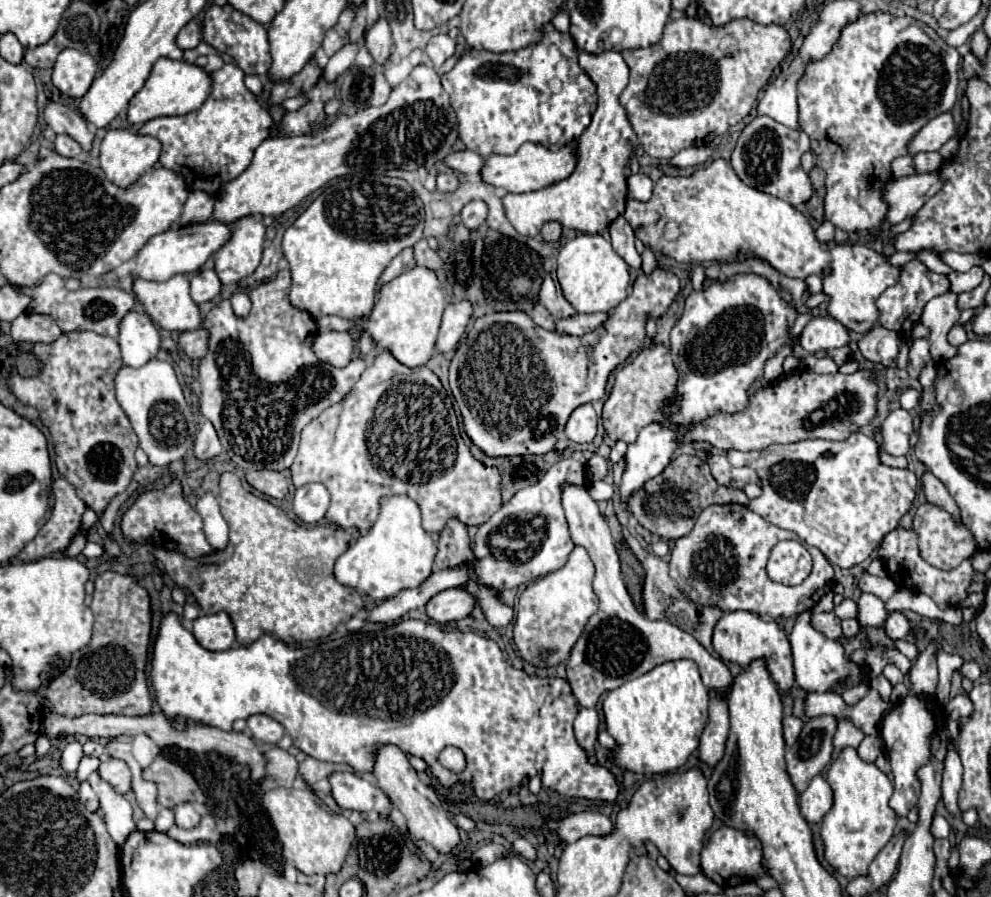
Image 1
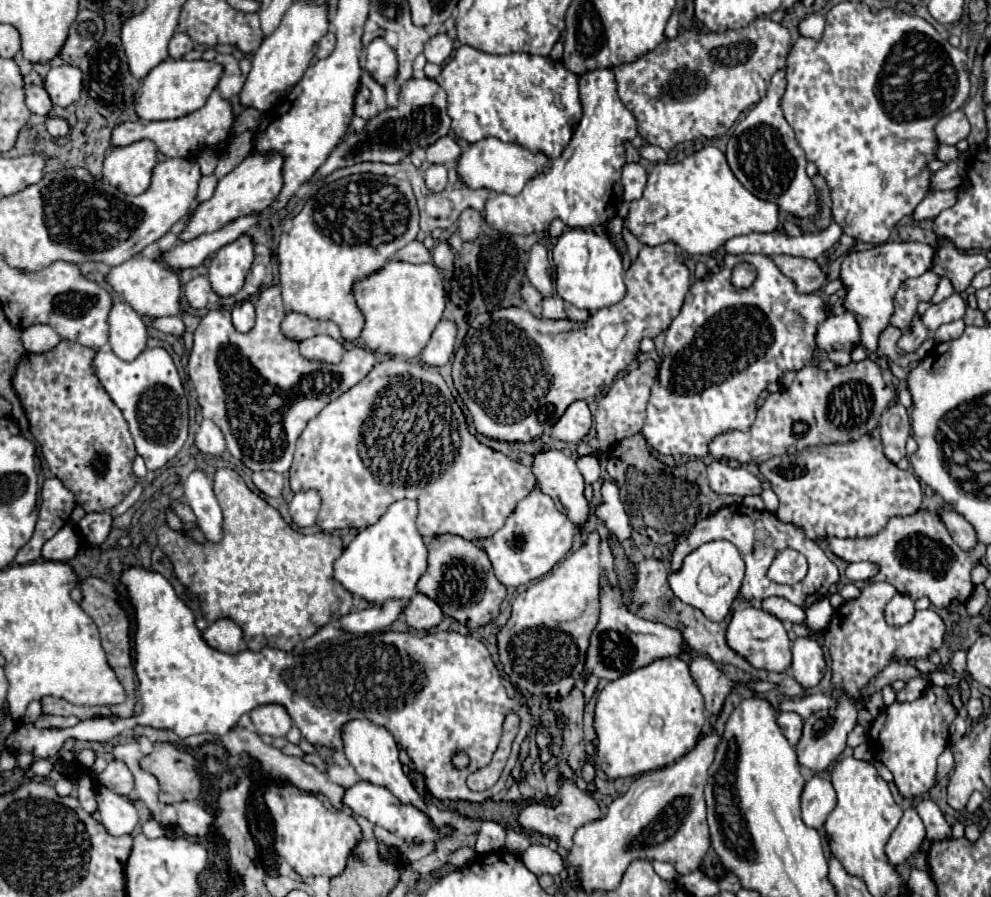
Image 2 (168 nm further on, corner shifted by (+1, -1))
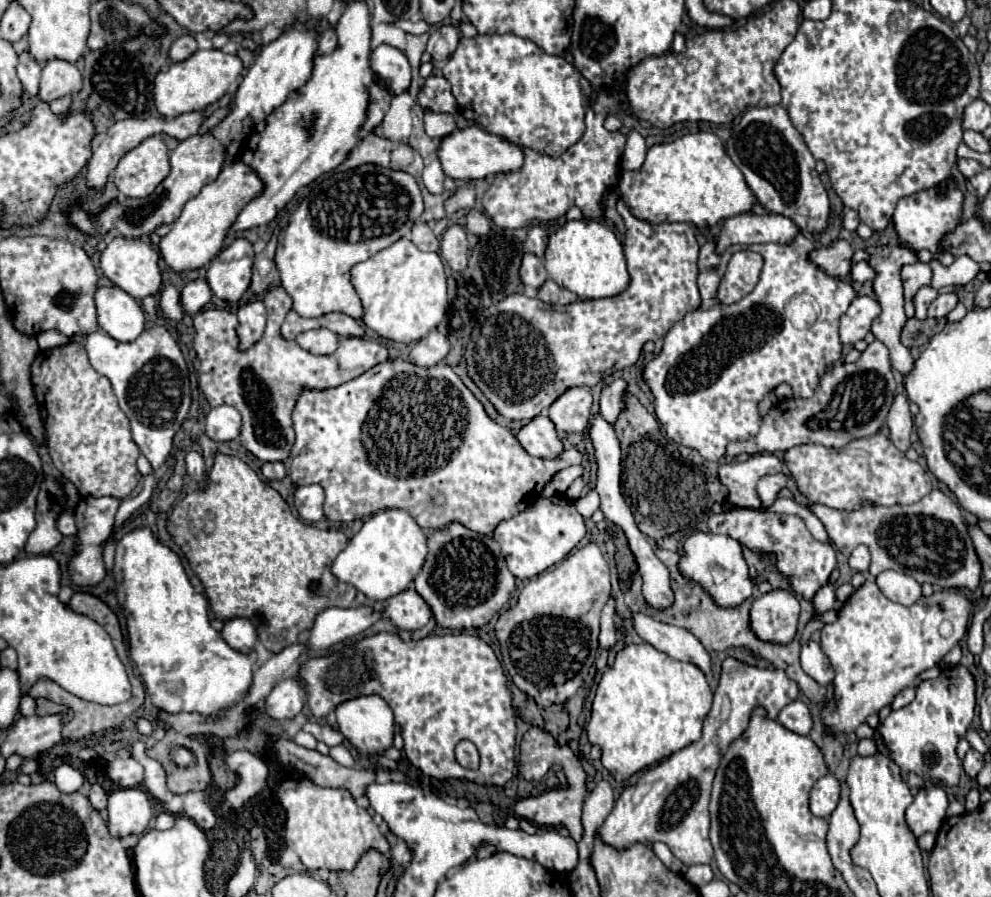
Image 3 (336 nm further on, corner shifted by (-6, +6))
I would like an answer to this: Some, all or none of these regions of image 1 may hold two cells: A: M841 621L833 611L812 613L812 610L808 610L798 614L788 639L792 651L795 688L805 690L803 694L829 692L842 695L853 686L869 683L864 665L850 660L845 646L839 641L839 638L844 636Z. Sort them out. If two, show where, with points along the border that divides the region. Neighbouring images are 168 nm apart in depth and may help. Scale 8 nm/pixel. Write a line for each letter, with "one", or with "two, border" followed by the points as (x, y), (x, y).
A: two, border (812, 613), (812, 625), (828, 637), (838, 639)

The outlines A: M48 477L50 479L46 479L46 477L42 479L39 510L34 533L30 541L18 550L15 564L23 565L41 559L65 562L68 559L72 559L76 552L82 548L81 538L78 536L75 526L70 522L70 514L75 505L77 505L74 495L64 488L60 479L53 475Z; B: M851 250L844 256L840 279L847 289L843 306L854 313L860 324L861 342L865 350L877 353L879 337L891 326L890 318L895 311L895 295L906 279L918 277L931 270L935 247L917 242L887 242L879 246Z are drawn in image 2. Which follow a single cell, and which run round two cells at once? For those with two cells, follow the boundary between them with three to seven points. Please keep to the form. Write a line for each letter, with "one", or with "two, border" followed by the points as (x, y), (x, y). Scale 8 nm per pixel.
A: two, border (69, 521), (42, 546), (40, 551), (42, 558)
B: one

